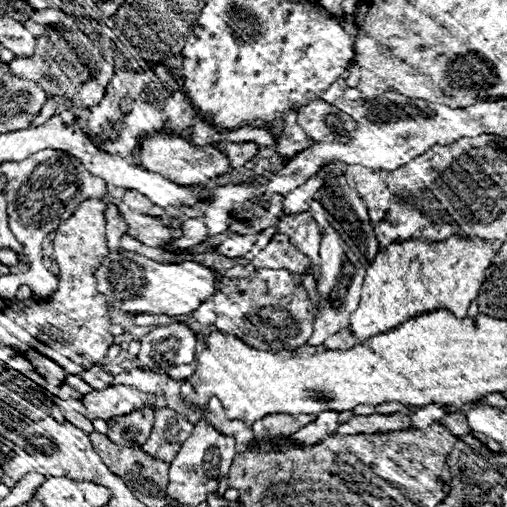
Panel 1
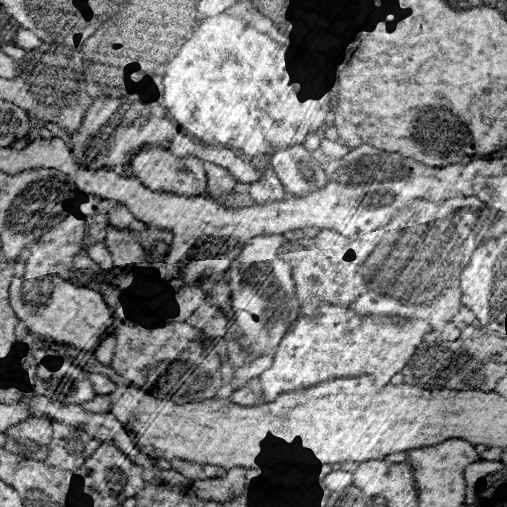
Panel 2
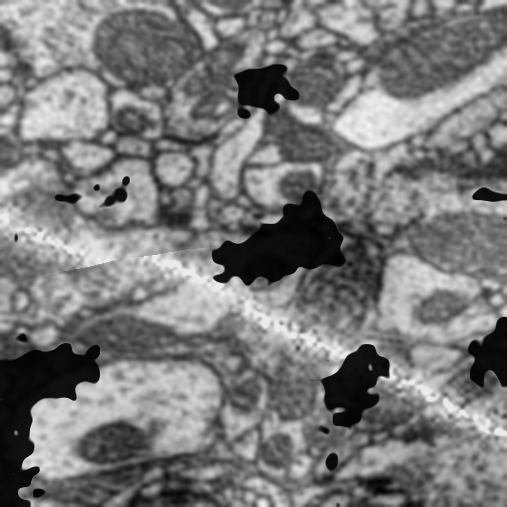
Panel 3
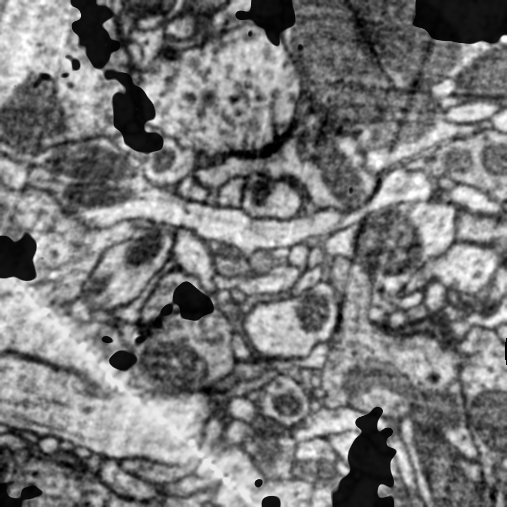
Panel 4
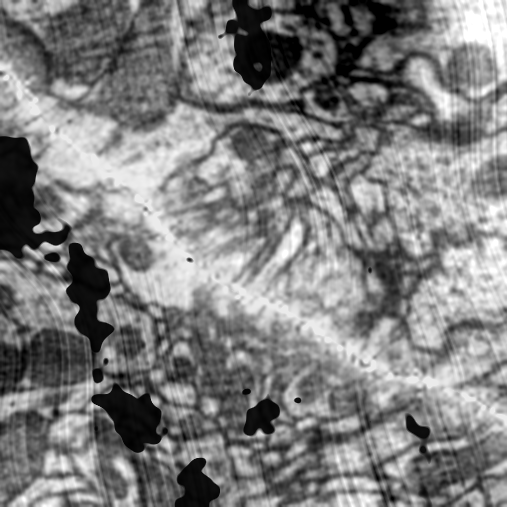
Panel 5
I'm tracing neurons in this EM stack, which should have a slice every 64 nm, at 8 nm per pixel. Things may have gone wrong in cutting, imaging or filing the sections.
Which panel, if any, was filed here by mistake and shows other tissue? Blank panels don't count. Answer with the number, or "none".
3

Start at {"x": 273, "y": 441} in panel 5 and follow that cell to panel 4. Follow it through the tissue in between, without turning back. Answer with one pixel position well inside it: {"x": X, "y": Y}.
{"x": 55, "y": 497}

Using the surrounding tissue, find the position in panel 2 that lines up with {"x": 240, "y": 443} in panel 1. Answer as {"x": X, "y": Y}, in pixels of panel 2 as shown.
{"x": 149, "y": 476}

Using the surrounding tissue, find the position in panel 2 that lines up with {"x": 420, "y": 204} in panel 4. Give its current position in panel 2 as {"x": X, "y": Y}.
{"x": 27, "y": 170}

